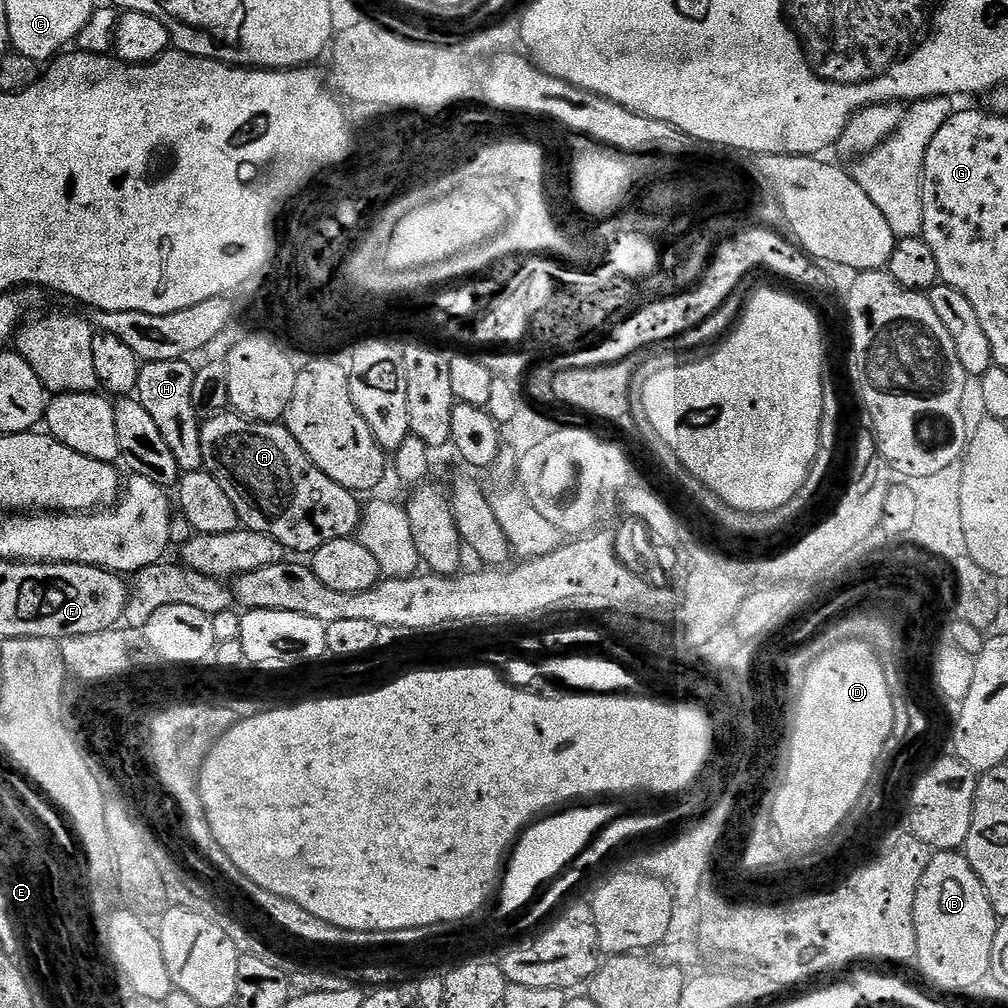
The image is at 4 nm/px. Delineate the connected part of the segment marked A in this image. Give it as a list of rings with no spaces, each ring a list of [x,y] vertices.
[[[225,410],[217,416],[207,417],[200,425],[202,438],[203,471],[209,472],[218,485],[222,486],[237,511],[239,523],[258,534],[273,536],[289,553],[317,552],[326,542],[346,540],[355,537],[360,530],[362,504],[359,504],[357,493],[346,490],[334,482],[334,478],[326,478],[314,462],[298,444],[298,438],[290,434],[283,422],[267,424],[257,420],[247,420],[237,412]]]

